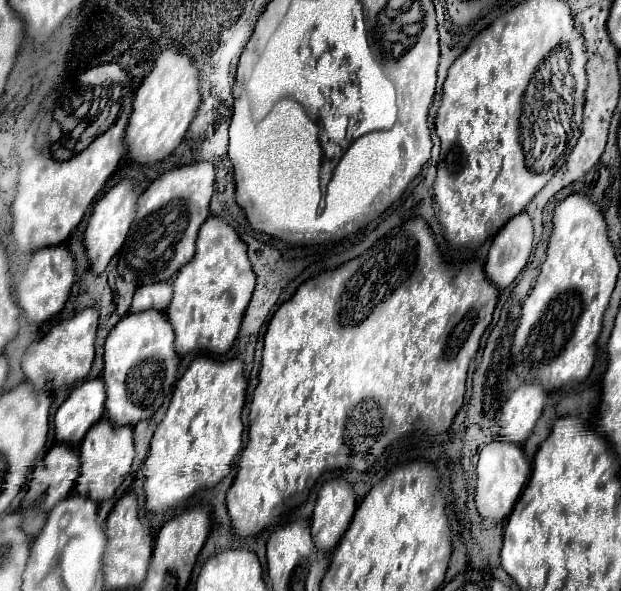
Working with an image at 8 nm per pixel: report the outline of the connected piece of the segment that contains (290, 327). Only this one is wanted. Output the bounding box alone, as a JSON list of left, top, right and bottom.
[226,217,498,535]

